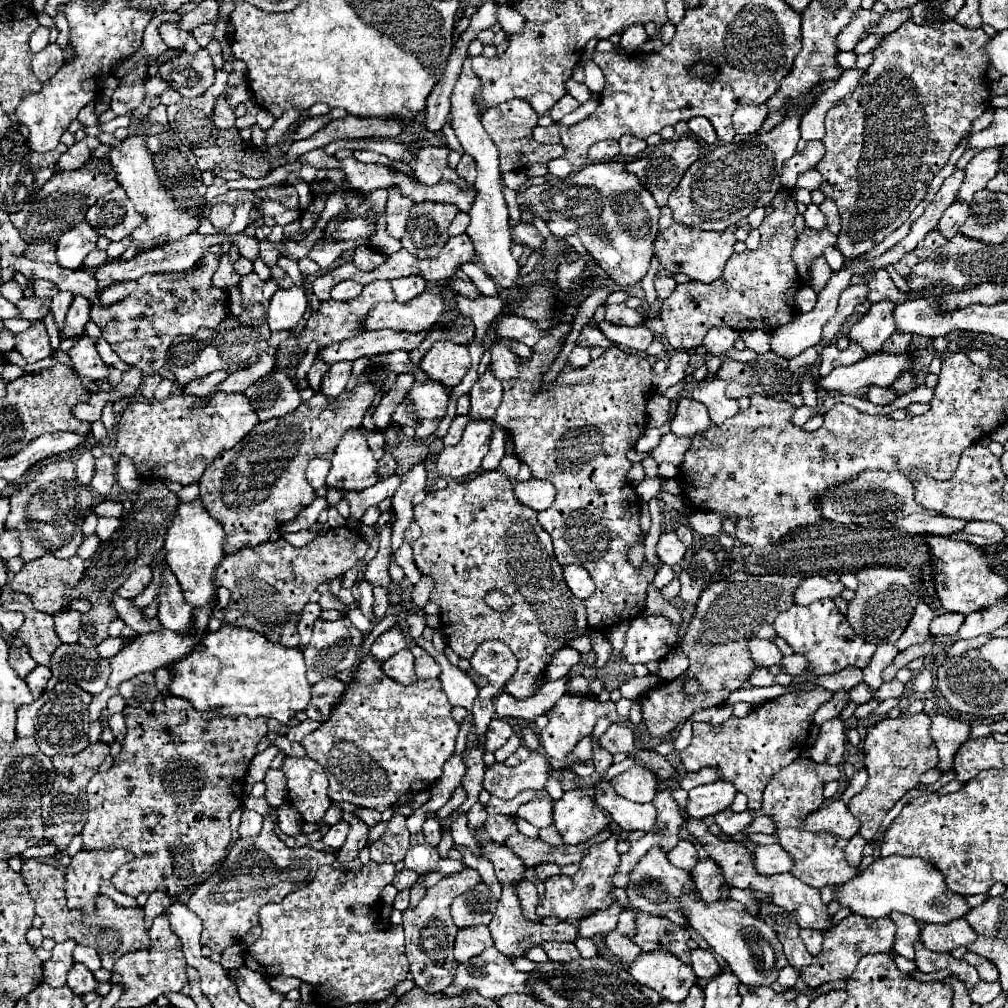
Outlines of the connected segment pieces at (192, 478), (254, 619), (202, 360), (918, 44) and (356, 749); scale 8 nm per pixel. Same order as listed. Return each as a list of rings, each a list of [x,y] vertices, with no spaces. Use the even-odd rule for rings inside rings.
[[[181,393],[167,397],[165,401],[159,403],[135,401],[127,405],[125,413],[119,417],[115,447],[119,455],[127,455],[135,461],[137,473],[143,481],[171,479],[181,485],[191,485],[191,483],[199,483],[203,469],[207,469],[207,465],[211,465],[211,461],[219,453],[223,453],[223,449],[231,449],[233,445],[237,445],[257,423],[259,423],[257,411],[251,407],[245,393],[237,393],[235,397],[223,397],[223,393],[219,393],[219,397],[213,397],[205,407],[199,407],[197,397],[189,397]]]
[[[339,527],[317,535],[305,547],[293,547],[285,539],[275,543],[267,541],[255,547],[243,547],[233,555],[225,555],[217,565],[213,583],[217,587],[227,587],[231,591],[231,603],[225,609],[225,623],[233,623],[243,629],[257,631],[273,643],[285,647],[299,647],[297,621],[303,607],[309,603],[309,593],[313,593],[321,583],[329,583],[351,567],[355,567],[367,553],[369,543],[357,535],[353,529]]]
[[[229,315],[223,325],[217,325],[213,329],[199,329],[193,335],[177,337],[167,353],[167,369],[175,375],[177,385],[183,389],[189,381],[201,379],[213,371],[227,369],[229,373],[233,373],[247,365],[253,365],[263,349],[267,349],[267,341],[259,335],[259,331],[239,323],[237,317]]]
[[[953,19],[939,29],[905,21],[873,49],[875,59],[857,89],[827,111],[827,133],[823,139],[827,151],[817,169],[823,175],[823,195],[835,201],[839,210],[841,231],[836,247],[845,259],[865,255],[909,219],[911,211],[923,201],[931,179],[943,169],[961,139],[971,131],[973,121],[989,109],[989,65],[983,61],[983,53],[979,53],[983,41],[987,41],[987,33],[981,27],[967,29]]]
[[[367,655],[359,661],[355,683],[349,687],[343,703],[331,713],[331,719],[317,731],[309,733],[301,745],[305,747],[307,757],[319,761],[329,775],[329,799],[333,803],[347,801],[355,807],[385,811],[393,807],[403,793],[429,789],[441,777],[443,763],[453,755],[459,733],[459,725],[451,717],[451,709],[453,707],[443,693],[439,679],[419,679],[413,685],[399,685],[381,671],[379,661]]]

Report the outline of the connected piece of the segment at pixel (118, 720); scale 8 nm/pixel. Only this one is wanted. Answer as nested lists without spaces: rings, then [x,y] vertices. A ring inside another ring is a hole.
[[[123,713],[111,715],[111,717],[109,717],[109,727],[111,727],[113,733],[115,733],[115,741],[121,743],[123,737],[125,737],[125,719],[123,719]]]

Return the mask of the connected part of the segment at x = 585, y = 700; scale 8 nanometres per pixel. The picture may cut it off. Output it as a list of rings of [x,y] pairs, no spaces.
[[[563,695],[553,705],[553,709],[549,709],[547,715],[549,715],[549,723],[547,723],[545,729],[539,731],[539,741],[541,741],[543,749],[545,749],[545,753],[549,757],[553,757],[553,759],[559,759],[559,761],[563,761],[585,735],[591,735],[593,733],[593,727],[595,727],[595,723],[597,723],[599,717],[609,717],[613,723],[631,725],[631,721],[627,721],[627,719],[623,719],[623,717],[617,715],[613,701],[599,703],[593,697],[571,697],[571,695]]]

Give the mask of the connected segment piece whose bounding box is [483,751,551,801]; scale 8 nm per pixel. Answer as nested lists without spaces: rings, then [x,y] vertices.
[[[533,751],[527,761],[517,767],[507,767],[503,763],[495,763],[487,767],[483,787],[499,797],[499,799],[513,799],[517,793],[525,789],[543,789],[549,779],[549,761],[545,755]]]

